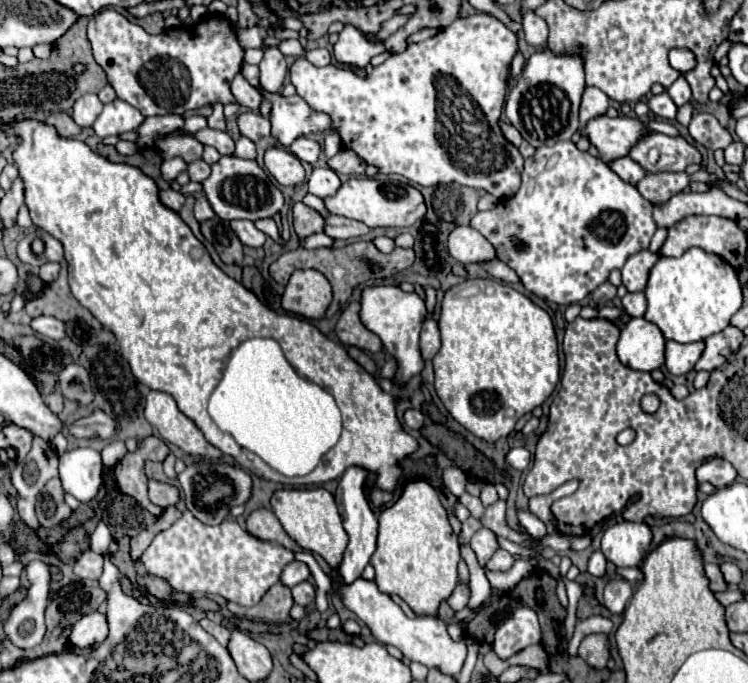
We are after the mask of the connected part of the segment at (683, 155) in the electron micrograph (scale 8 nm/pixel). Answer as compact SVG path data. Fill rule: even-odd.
M648 133L630 157L648 173L684 172L690 163L700 163L700 151L684 137L668 137L664 133Z

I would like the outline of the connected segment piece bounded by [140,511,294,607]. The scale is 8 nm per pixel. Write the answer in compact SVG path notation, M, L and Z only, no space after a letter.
M184 511L174 525L154 537L140 559L150 575L166 579L176 591L220 595L226 601L252 607L280 581L282 569L294 561L294 553L278 543L256 539L234 519L210 527Z

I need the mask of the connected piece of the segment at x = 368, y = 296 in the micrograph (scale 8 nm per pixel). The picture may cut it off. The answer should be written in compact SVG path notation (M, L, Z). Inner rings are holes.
M368 287L362 293L360 317L362 323L382 339L384 349L396 359L398 369L394 381L398 385L406 385L414 375L420 374L424 361L420 357L418 335L422 321L426 319L426 305L416 293L404 293L400 287Z

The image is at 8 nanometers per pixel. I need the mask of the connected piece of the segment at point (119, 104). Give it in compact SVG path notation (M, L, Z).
M114 99L112 103L104 105L102 113L98 115L96 123L92 125L92 129L96 131L96 135L100 139L108 137L108 135L120 135L126 131L138 131L140 123L144 123L144 115L140 111L136 111L136 107L124 103L122 99Z

